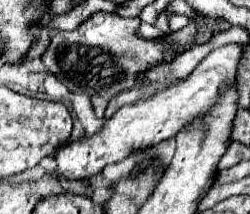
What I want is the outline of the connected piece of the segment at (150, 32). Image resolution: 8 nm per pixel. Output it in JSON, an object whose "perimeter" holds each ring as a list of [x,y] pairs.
{"perimeter":[[[141,22],[140,28],[139,28],[139,34],[141,36],[144,36],[146,38],[152,38],[152,39],[161,38],[161,37],[167,36],[171,33],[173,33],[171,30],[169,30],[168,32],[163,32],[163,31],[157,29],[156,27],[154,27],[150,24],[147,24],[145,22]]]}

